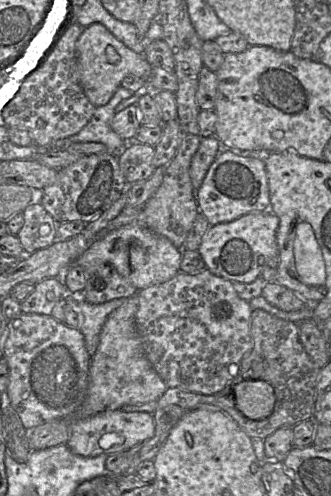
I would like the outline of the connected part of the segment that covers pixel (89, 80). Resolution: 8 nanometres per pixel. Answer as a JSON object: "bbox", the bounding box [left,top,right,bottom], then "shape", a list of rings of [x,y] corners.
{"bbox":[75,23,152,107],"shape":[[[92,23],[81,30],[75,44],[75,59],[77,65],[77,79],[84,94],[94,107],[105,105],[126,76],[134,75],[144,80],[146,87],[146,83],[151,75],[152,66],[145,59],[144,55],[127,48],[100,23]]]}

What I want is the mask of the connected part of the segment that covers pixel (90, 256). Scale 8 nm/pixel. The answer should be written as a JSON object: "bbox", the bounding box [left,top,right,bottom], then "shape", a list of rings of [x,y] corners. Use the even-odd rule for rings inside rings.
{"bbox":[74,223,182,291],"shape":[[[132,223],[96,236],[74,264],[83,269],[93,264],[108,264],[138,291],[174,277],[180,272],[181,260],[182,250],[176,248],[167,238],[154,233],[141,223]]]}

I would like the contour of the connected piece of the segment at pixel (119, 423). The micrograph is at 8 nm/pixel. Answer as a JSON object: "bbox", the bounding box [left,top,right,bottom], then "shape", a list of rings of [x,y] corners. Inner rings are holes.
{"bbox":[66,409,154,457],"shape":[[[124,409],[105,410],[89,418],[75,420],[70,426],[66,445],[73,453],[83,457],[109,456],[128,451],[154,435],[153,415],[139,411],[126,412]]]}

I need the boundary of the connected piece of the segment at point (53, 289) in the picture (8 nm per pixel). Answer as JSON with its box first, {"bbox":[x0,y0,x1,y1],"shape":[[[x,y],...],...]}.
{"bbox":[19,278,69,315],"shape":[[[48,278],[33,284],[33,292],[19,302],[19,311],[24,314],[50,315],[56,302],[69,294],[57,278]]]}

